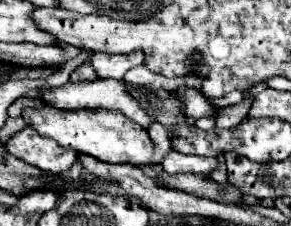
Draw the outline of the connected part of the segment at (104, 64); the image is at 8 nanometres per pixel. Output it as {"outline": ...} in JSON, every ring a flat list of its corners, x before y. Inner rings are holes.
{"outline":[[139,52,133,54,125,54,125,56,107,56,107,54,95,54,91,58,93,70,97,72,99,78,115,78,121,80,125,76,127,70,131,70,133,66,141,64,143,56]]}

